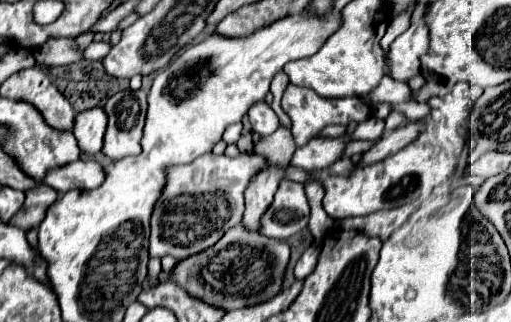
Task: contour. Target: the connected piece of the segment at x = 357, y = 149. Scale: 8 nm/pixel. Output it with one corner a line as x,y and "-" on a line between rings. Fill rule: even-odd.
349,141
345,151
343,151
343,157
351,157
355,153
365,153
375,141

